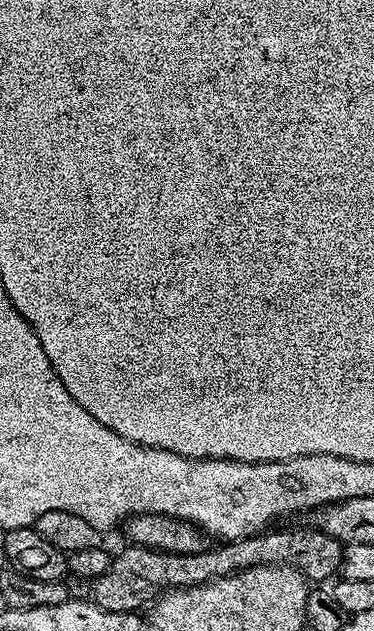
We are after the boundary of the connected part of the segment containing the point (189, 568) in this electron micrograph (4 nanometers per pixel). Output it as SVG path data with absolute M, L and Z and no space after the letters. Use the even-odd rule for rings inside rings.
M299 526L292 527L289 531L268 529L263 533L249 535L246 539L224 541L216 545L220 547L209 546L205 550L189 555L156 551L152 547L128 545L121 555L117 554L113 558L110 569L106 569L102 577L91 580L91 602L97 603L99 607L107 611L139 612L145 605L151 604L153 600L163 595L165 591L178 587L202 585L238 571L260 567L264 563L282 563L285 567L293 567L295 571L301 571L305 579L309 581L328 578L331 580L341 570L344 561L344 547L340 540L314 527Z

